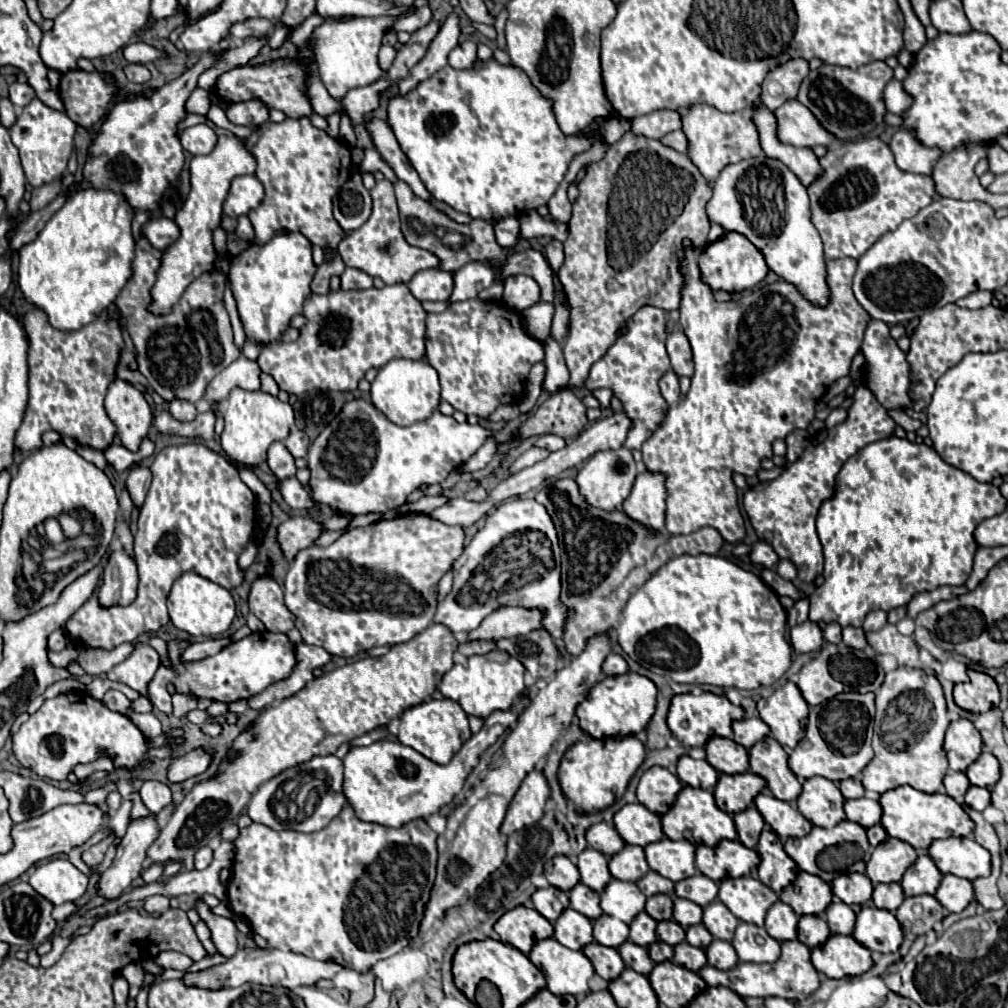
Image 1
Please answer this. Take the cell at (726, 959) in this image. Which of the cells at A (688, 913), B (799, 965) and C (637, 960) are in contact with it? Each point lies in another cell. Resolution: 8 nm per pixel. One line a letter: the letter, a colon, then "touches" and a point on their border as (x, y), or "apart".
A: apart
B: touches (721, 968)
C: apart

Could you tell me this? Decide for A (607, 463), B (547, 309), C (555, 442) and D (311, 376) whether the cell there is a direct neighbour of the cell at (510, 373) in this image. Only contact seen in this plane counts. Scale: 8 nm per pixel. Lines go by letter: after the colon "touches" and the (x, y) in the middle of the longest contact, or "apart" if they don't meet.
A: apart
B: touches (526, 331)
C: apart
D: touches (425, 336)

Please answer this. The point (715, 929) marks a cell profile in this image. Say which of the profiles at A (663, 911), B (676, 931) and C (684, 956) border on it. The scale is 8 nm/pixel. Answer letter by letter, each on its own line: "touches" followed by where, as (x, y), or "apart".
A: apart
B: apart
C: apart

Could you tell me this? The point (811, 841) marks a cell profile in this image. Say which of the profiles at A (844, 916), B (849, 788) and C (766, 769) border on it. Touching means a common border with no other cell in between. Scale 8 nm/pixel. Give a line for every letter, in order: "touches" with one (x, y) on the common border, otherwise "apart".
A: apart
B: apart
C: apart

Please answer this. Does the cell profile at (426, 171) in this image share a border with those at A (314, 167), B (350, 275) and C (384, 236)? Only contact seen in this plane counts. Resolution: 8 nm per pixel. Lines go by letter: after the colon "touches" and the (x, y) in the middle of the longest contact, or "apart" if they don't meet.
A: apart
B: apart
C: apart

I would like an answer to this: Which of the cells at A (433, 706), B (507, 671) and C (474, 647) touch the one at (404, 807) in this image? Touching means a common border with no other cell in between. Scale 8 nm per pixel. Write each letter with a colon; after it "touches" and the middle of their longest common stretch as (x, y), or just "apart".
A: touches (426, 756)
B: touches (503, 710)
C: apart

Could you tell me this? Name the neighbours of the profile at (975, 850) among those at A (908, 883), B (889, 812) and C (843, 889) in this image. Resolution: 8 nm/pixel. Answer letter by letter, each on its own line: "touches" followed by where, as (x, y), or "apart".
A: touches (933, 862)
B: touches (946, 838)
C: apart

